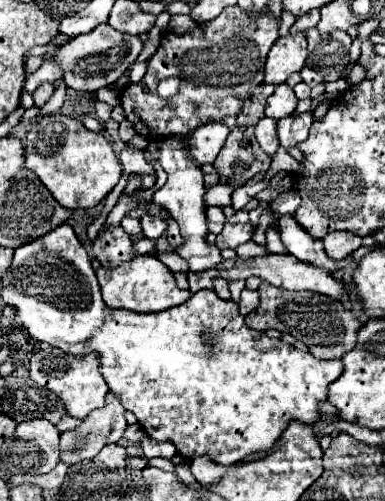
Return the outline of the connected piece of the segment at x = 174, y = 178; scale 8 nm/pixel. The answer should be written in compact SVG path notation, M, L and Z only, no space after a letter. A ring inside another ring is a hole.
M173 136L173 138L161 140L157 144L161 148L159 162L161 162L161 166L167 172L169 178L167 178L167 184L153 194L153 202L159 204L161 208L167 208L171 218L179 224L179 230L181 230L181 236L183 236L183 244L177 248L177 254L189 262L189 270L191 272L203 272L203 270L215 268L219 264L219 260L223 260L223 258L221 258L219 248L207 242L209 228L207 228L207 214L205 214L207 206L203 202L203 196L205 196L203 172L189 158L189 154L187 154L187 150L183 146L183 136Z

